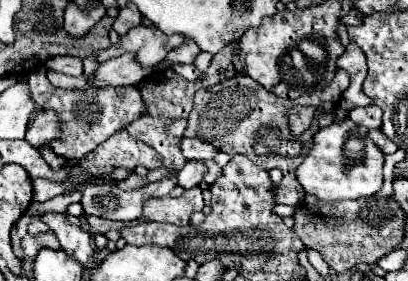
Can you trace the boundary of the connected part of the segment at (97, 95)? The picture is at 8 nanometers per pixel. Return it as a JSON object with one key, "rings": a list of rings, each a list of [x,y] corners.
{"rings":[[[45,67],[35,69],[27,77],[27,83],[29,83],[31,97],[33,97],[35,105],[43,107],[43,111],[51,109],[59,117],[61,137],[55,139],[49,147],[57,155],[65,157],[67,161],[79,161],[79,159],[87,157],[91,151],[95,151],[95,147],[99,143],[109,139],[119,129],[125,129],[131,121],[139,119],[147,111],[147,107],[141,99],[139,87],[135,87],[135,85],[131,85],[131,87],[95,87],[91,83],[91,75],[89,75],[87,85],[83,89],[65,91],[65,89],[53,87],[49,83]]]}

